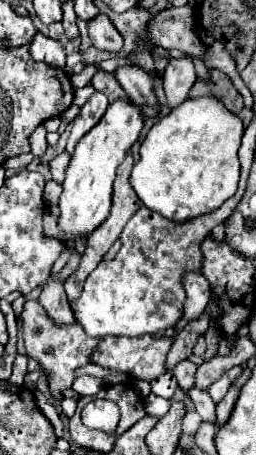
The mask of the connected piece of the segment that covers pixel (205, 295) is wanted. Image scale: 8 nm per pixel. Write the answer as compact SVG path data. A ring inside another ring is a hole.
M189 271L187 275L183 275L181 281L183 281L183 289L185 289L187 297L185 297L185 303L183 303L183 319L177 323L175 333L179 333L185 323L199 317L205 311L209 297L211 297L209 283L199 271Z

